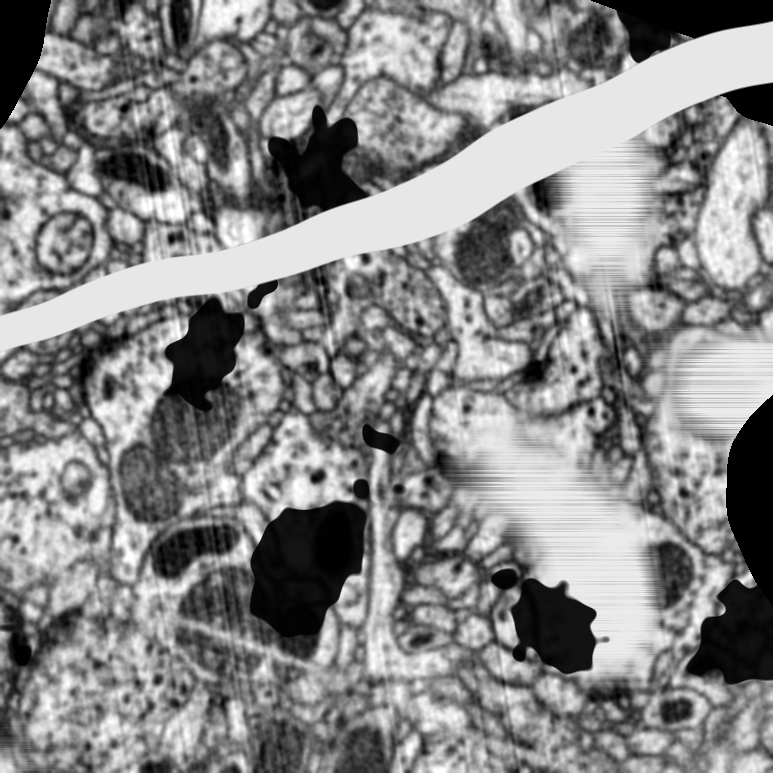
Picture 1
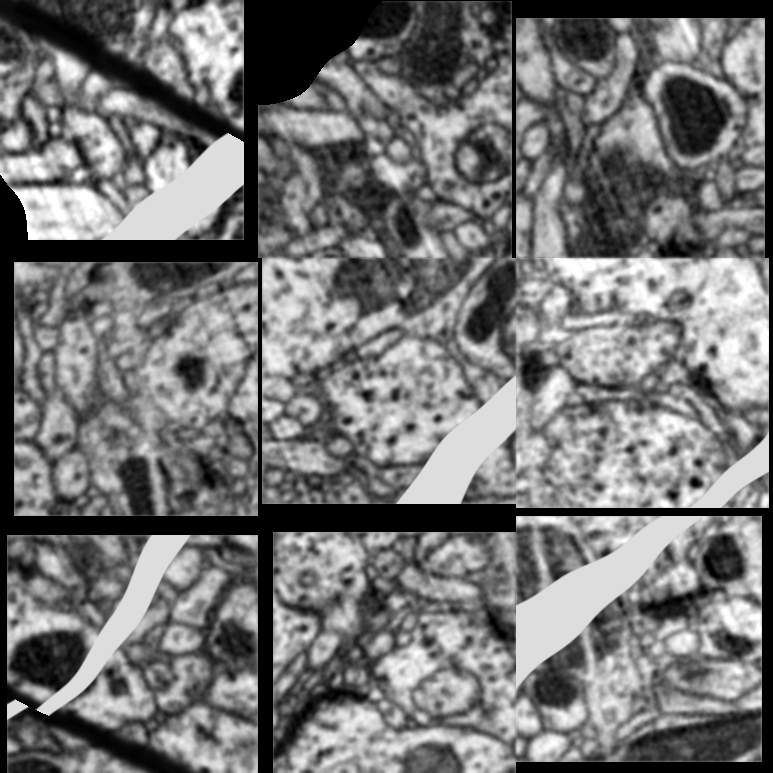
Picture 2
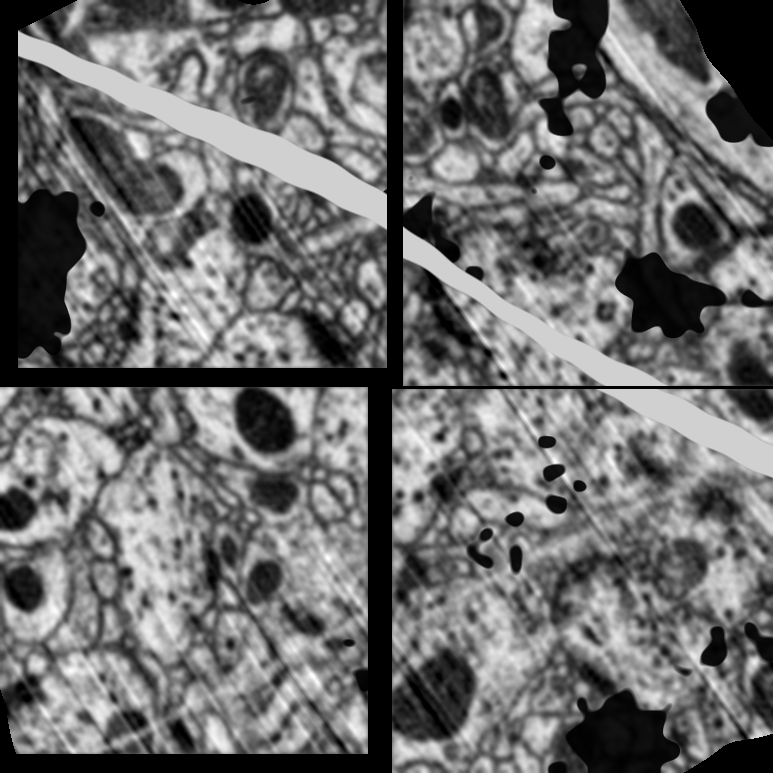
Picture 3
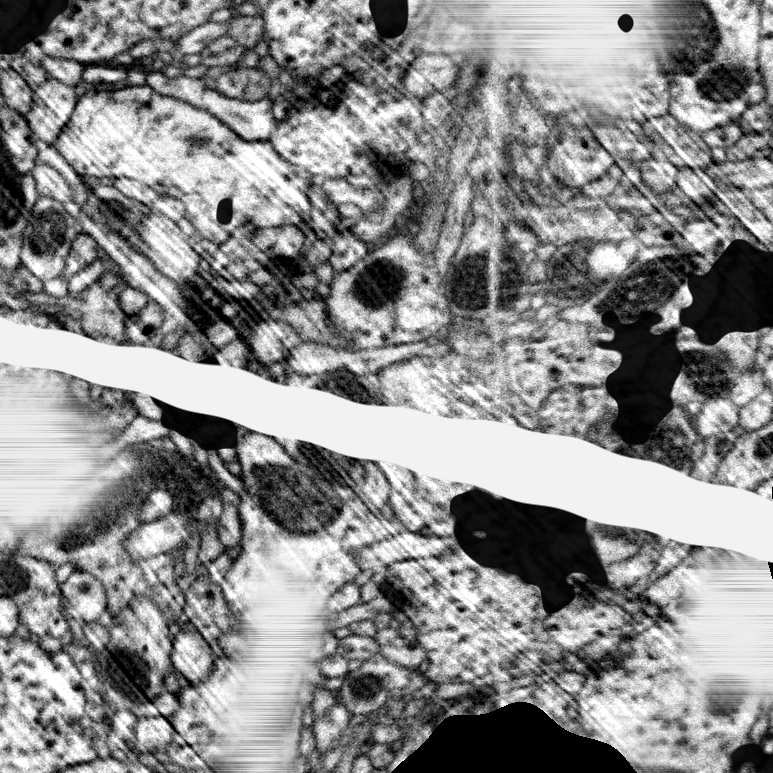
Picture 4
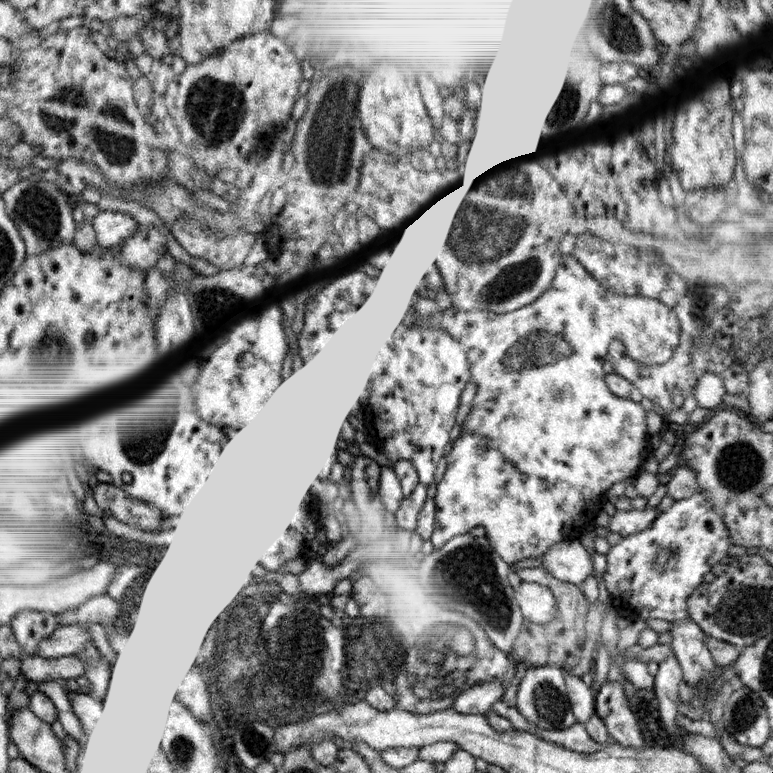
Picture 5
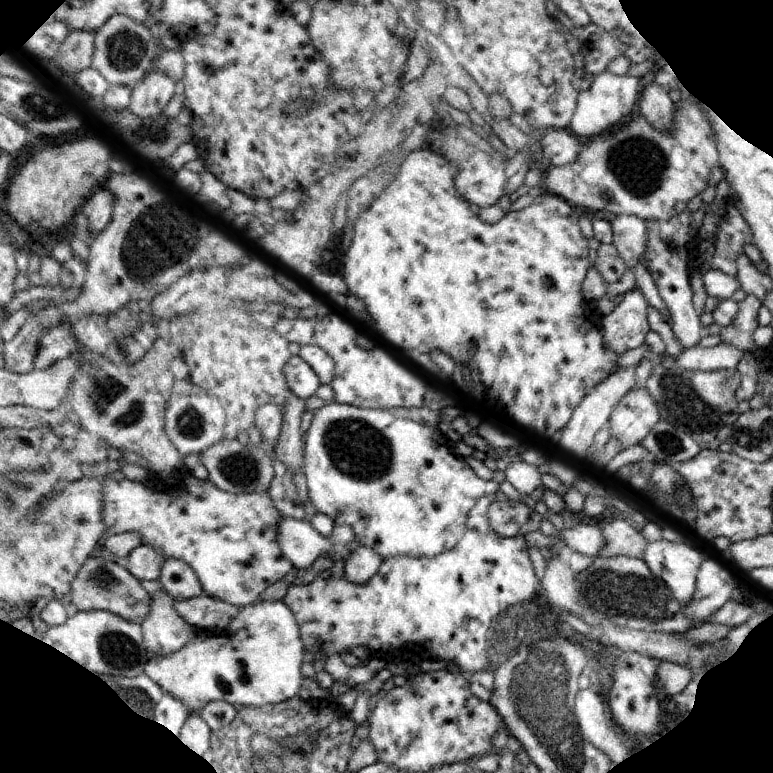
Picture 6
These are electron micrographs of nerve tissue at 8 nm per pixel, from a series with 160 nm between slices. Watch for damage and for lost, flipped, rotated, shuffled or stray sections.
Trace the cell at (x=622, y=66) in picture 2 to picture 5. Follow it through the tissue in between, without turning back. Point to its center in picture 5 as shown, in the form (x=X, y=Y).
(x=480, y=700)

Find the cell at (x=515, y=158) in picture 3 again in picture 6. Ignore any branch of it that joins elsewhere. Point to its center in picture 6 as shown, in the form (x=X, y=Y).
(x=720, y=356)

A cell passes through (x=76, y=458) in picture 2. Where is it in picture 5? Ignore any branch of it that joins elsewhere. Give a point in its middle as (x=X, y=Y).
(x=111, y=228)

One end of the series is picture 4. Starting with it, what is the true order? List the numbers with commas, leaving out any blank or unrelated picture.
4, 1, 2, 5, 6, 3

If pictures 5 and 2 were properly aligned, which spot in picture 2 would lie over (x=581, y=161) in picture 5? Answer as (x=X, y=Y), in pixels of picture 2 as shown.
(x=595, y=488)

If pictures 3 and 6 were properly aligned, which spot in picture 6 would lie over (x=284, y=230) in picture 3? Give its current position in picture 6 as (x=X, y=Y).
(x=555, y=525)

